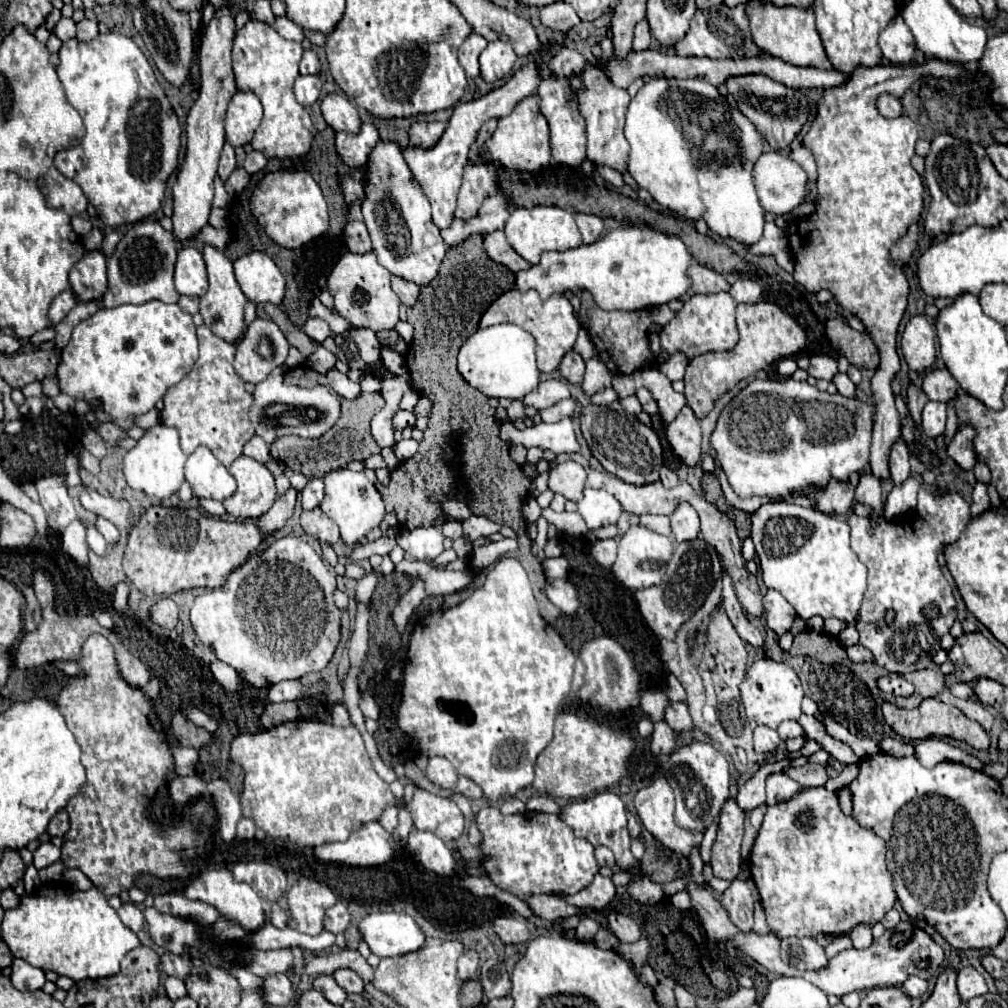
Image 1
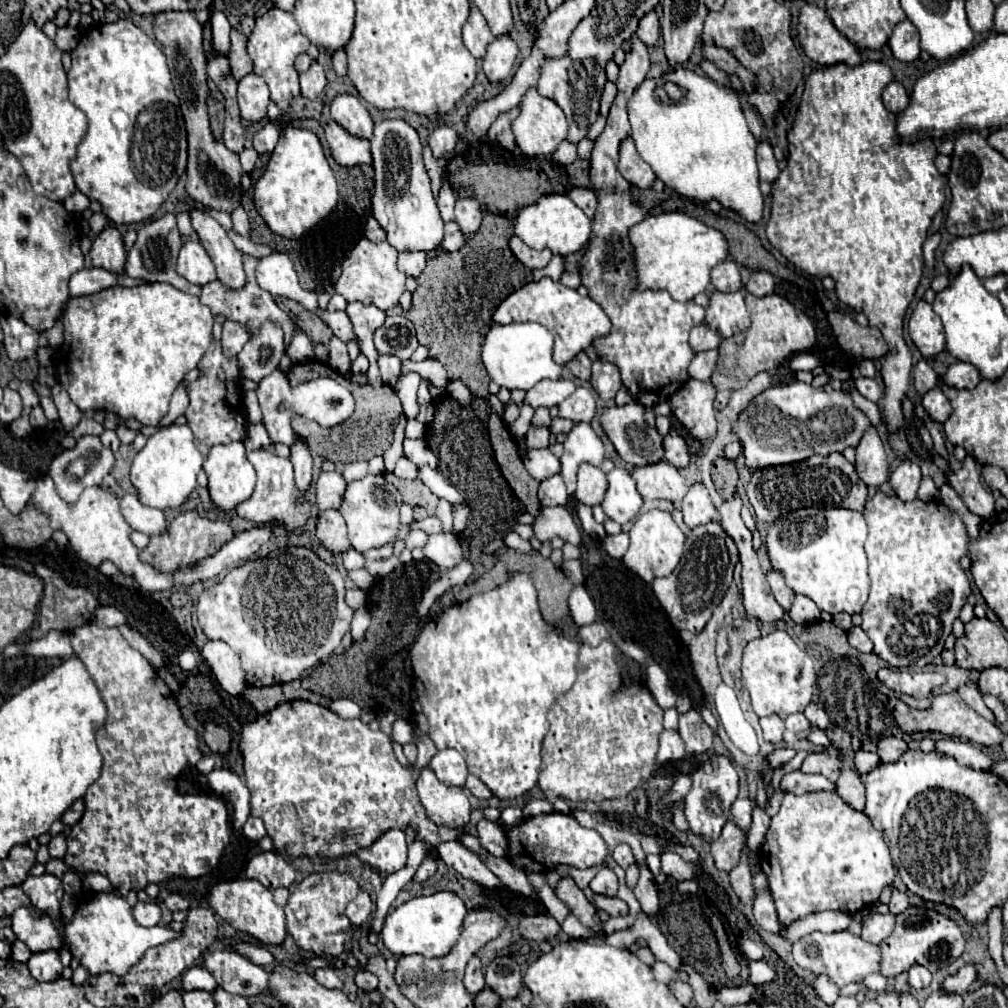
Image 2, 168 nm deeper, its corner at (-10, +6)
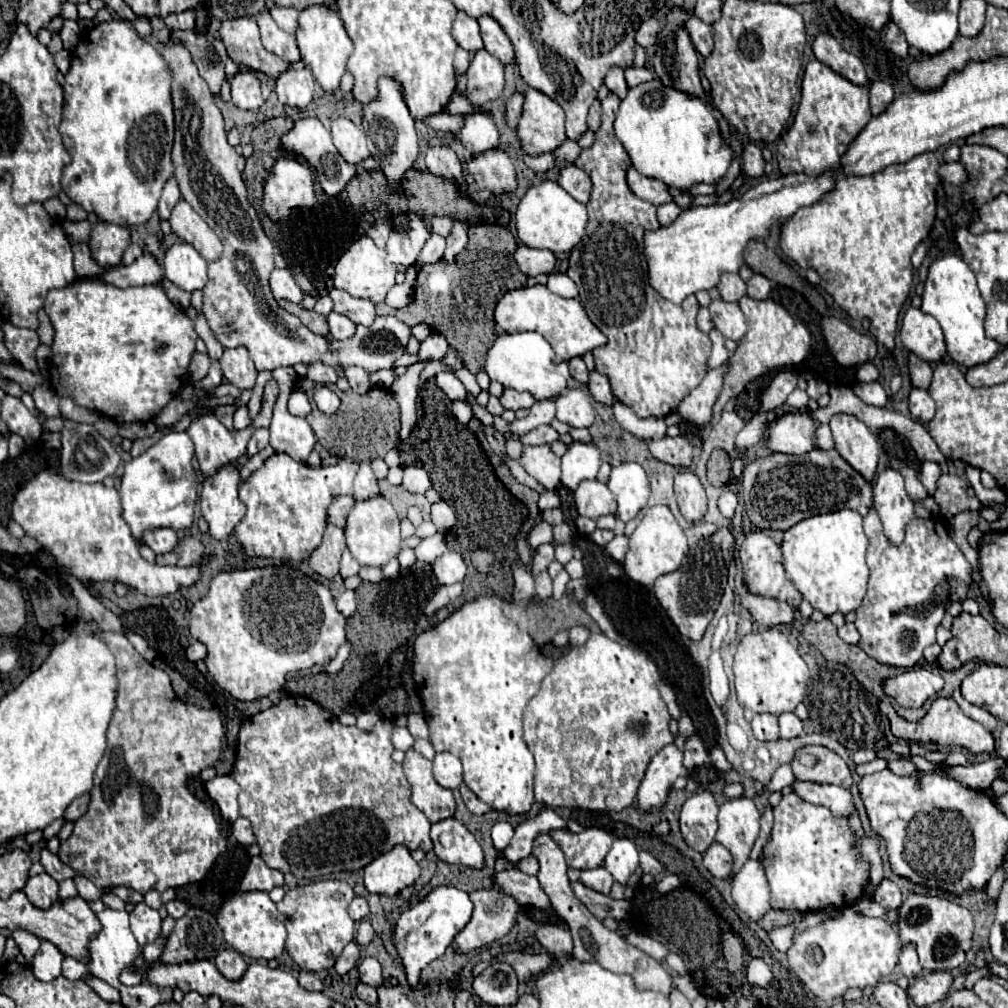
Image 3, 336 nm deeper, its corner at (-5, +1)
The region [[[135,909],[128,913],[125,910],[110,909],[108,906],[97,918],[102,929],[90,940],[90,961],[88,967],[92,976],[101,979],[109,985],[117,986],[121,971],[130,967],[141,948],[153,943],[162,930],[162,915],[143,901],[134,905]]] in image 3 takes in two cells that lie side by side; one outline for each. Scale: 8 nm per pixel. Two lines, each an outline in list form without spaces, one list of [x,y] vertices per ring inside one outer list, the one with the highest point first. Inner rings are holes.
[[[143,901],[134,905],[130,913],[130,928],[140,948],[153,943],[162,930],[162,915]]]
[[[108,906],[103,912],[98,913],[102,929],[90,940],[90,961],[88,967],[92,976],[101,979],[109,985],[117,986],[121,971],[130,967],[141,948],[136,943],[135,936],[130,928],[130,913],[125,910],[110,909]]]

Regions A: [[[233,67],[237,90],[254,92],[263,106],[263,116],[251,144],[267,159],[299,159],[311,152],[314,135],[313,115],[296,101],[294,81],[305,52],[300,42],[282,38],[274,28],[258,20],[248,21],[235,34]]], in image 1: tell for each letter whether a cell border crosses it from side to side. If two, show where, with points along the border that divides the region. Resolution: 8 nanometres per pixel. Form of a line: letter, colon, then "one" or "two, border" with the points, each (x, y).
A: one

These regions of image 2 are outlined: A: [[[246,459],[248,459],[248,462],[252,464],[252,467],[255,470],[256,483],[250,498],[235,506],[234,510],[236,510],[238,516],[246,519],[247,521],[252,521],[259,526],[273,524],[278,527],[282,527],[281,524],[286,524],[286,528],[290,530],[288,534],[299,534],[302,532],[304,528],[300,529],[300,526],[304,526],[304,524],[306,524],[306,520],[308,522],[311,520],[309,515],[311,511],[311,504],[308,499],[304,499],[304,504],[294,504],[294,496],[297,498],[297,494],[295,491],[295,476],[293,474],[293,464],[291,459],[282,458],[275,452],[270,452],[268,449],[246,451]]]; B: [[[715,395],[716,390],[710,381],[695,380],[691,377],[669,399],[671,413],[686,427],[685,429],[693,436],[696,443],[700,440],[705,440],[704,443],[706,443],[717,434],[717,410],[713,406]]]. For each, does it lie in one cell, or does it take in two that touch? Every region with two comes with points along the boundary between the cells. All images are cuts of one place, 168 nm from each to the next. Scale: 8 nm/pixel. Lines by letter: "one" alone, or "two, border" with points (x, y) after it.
A: one
B: one

